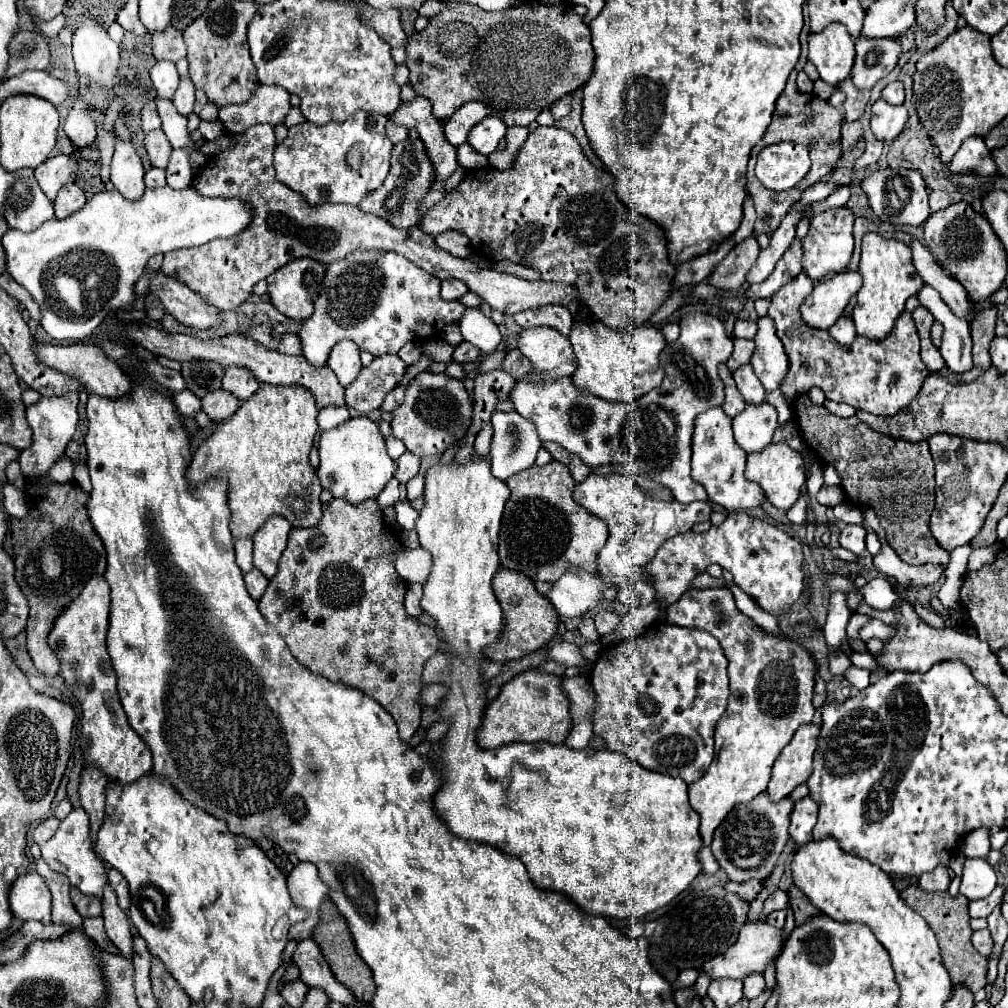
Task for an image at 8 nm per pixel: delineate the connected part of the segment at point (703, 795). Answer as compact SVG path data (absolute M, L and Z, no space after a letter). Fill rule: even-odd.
M691 588L679 602L667 608L665 620L681 628L711 632L729 660L727 674L731 680L731 698L715 728L715 760L707 774L689 786L691 806L701 816L699 832L703 844L709 846L715 828L735 804L749 802L765 792L773 762L789 744L795 730L811 722L815 714L811 698L817 664L809 652L791 638L779 640L755 626L739 612L732 592L726 588Z

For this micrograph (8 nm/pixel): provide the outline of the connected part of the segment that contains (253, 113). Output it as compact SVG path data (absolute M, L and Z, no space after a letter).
M259 86L243 104L219 108L219 122L227 134L245 132L253 124L279 124L289 112L289 92L281 86Z

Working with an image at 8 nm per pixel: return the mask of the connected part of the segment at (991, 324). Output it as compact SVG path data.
M985 308L977 312L971 320L971 338L973 338L973 368L965 374L953 374L947 368L939 370L937 374L947 374L953 380L951 382L971 382L979 378L989 366L989 344L995 338L995 326L997 326L997 308Z

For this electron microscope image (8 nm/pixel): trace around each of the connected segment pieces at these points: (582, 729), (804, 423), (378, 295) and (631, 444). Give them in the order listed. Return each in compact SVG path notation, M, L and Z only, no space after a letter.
M585 676L563 678L563 688L569 694L573 718L573 730L565 744L585 748L593 736L593 688L589 688L589 678Z
M807 394L797 396L791 402L791 408L795 412L795 418L799 422L799 430L803 440L813 448L827 464L831 464L839 478L841 486L845 492L845 500L849 504L861 504L869 506L875 510L875 514L881 520L881 526L887 532L887 542L895 548L895 552L901 556L903 562L907 564L947 564L949 562L949 552L937 546L937 542L931 536L929 530L929 516L935 506L935 478L933 478L933 458L929 452L929 444L923 442L905 442L905 440L895 440L889 438L881 432L871 430L867 424L857 420L857 416L851 418L839 418L833 416L827 408L817 406L809 400Z
M381 250L351 252L349 256L329 264L327 268L321 296L317 298L315 304L315 312L303 322L303 328L299 332L303 356L311 366L319 368L325 366L331 348L345 338L353 340L359 346L359 350L367 350L373 356L383 356L383 354L397 354L399 348L407 342L419 342L423 338L433 336L435 332L441 334L447 326L457 324L461 320L467 306L463 306L459 300L451 302L441 300L439 284L441 284L439 278L415 266L411 260L407 260L397 252L381 252Z
M691 312L681 318L681 336L673 344L667 344L667 348L661 354L661 364L665 368L665 378L661 388L653 390L653 402L607 402L597 400L597 396L587 394L583 390L577 390L571 382L571 378L559 378L549 386L535 386L527 382L517 382L509 398L515 406L515 410L529 418L539 432L539 438L543 442L553 440L561 444L565 450L577 454L587 466L603 466L603 464L635 464L643 462L641 472L647 472L649 478L657 478L661 484L665 484L677 502L689 504L693 500L707 500L705 488L701 488L693 476L691 476L691 440L693 440L693 418L697 418L701 412L713 406L723 404L723 380L719 378L719 364L727 362L727 358L733 352L733 338L725 332L719 318L703 314L703 312Z

